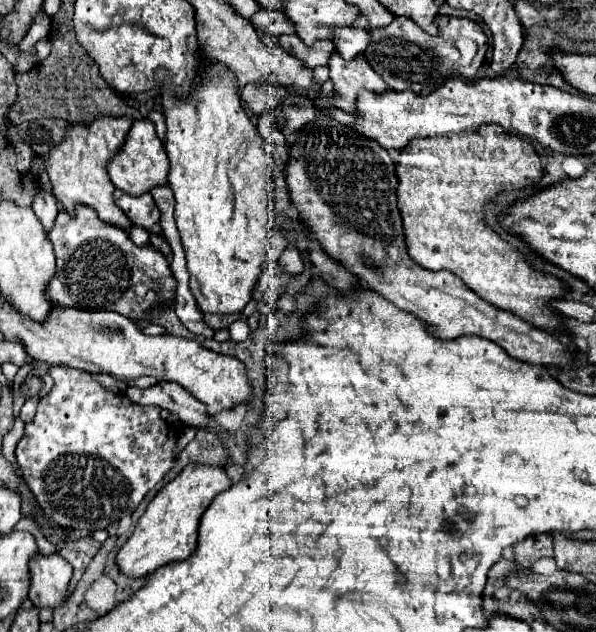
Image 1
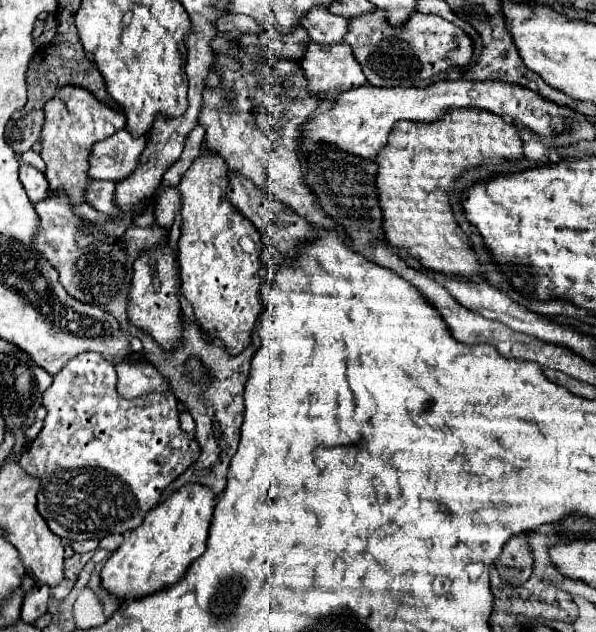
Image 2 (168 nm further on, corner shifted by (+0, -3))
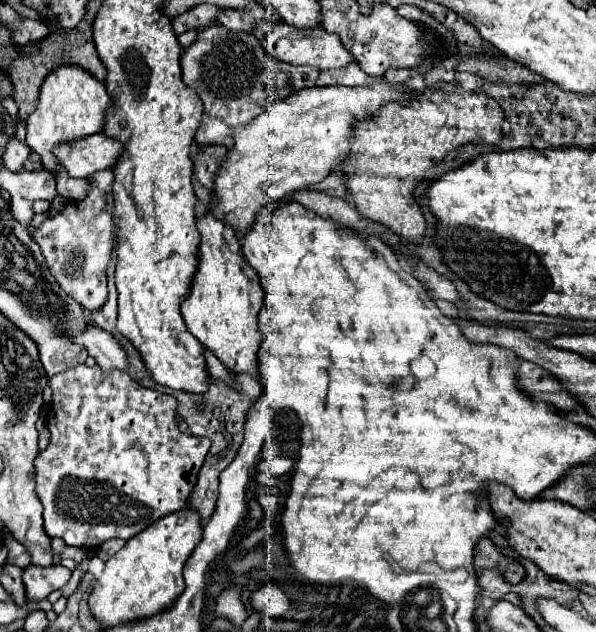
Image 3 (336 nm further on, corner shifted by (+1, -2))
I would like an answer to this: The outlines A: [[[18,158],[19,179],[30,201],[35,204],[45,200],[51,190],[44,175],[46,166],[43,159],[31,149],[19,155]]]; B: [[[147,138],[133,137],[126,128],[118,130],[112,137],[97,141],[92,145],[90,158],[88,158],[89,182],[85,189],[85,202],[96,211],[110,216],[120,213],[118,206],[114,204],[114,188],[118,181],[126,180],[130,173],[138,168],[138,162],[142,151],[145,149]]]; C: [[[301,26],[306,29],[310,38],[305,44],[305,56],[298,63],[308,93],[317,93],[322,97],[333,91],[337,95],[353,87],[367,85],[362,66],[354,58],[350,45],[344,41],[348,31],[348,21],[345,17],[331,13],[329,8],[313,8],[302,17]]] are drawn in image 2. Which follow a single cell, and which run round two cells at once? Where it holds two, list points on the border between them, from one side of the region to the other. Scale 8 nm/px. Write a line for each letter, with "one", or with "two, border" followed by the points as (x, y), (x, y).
A: two, border (19, 165), (25, 162), (35, 166), (43, 173)
B: two, border (89, 179), (111, 180), (114, 184)
C: two, border (310, 40), (327, 44), (343, 41)

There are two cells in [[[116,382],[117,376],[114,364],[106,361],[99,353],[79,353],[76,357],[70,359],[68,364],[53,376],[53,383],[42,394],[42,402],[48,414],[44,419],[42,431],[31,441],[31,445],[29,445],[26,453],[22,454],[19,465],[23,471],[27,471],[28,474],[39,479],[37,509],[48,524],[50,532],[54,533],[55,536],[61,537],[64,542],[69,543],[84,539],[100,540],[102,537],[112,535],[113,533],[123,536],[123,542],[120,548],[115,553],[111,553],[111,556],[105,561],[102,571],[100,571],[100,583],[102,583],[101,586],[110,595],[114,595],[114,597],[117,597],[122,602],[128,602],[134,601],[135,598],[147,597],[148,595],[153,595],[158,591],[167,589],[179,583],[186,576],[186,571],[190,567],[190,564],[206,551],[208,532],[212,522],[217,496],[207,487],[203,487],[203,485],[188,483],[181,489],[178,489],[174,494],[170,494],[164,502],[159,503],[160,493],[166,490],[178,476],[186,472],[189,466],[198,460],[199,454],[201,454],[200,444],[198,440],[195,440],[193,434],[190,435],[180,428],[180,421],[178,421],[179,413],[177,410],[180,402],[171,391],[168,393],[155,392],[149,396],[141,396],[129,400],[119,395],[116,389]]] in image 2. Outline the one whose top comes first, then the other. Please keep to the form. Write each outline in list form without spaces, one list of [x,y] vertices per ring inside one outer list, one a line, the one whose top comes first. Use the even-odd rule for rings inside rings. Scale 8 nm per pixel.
[[[85,352],[79,353],[68,361],[68,364],[53,376],[53,383],[42,394],[43,405],[47,409],[47,415],[44,419],[44,426],[39,435],[31,441],[31,445],[26,453],[20,457],[19,465],[23,471],[27,471],[31,476],[39,479],[39,488],[37,494],[37,509],[45,519],[51,533],[61,537],[64,542],[82,541],[84,539],[100,540],[106,535],[117,533],[125,536],[125,534],[133,531],[144,521],[147,513],[154,509],[160,502],[160,493],[166,490],[168,486],[176,480],[182,473],[186,472],[191,464],[198,460],[201,454],[200,444],[195,440],[193,434],[188,434],[180,428],[178,421],[177,406],[180,405],[179,400],[169,391],[168,393],[155,392],[149,396],[141,396],[133,400],[124,399],[119,395],[116,389],[116,370],[114,364],[106,361],[99,353]]]
[[[188,483],[164,502],[159,503],[144,517],[142,524],[123,536],[120,548],[111,553],[100,571],[102,587],[122,602],[134,601],[135,598],[147,597],[158,591],[179,583],[186,576],[190,564],[206,551],[209,528],[214,514],[217,496],[203,485]]]

